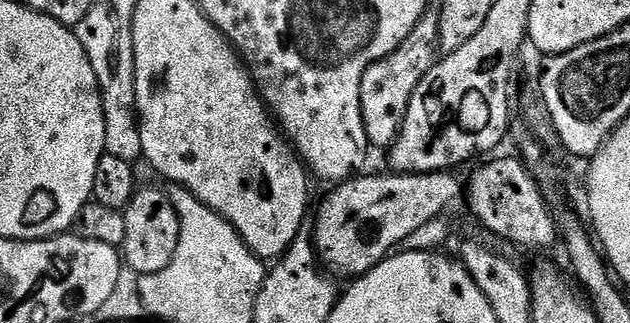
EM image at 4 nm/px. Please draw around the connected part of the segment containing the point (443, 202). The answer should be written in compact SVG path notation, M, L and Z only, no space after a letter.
M454 172L385 173L363 173L339 182L318 206L318 227L312 230L314 249L321 265L333 271L339 279L357 280L376 268L395 253L416 228L428 224L428 220L443 217L447 213L445 210L464 194L463 183L458 183Z

